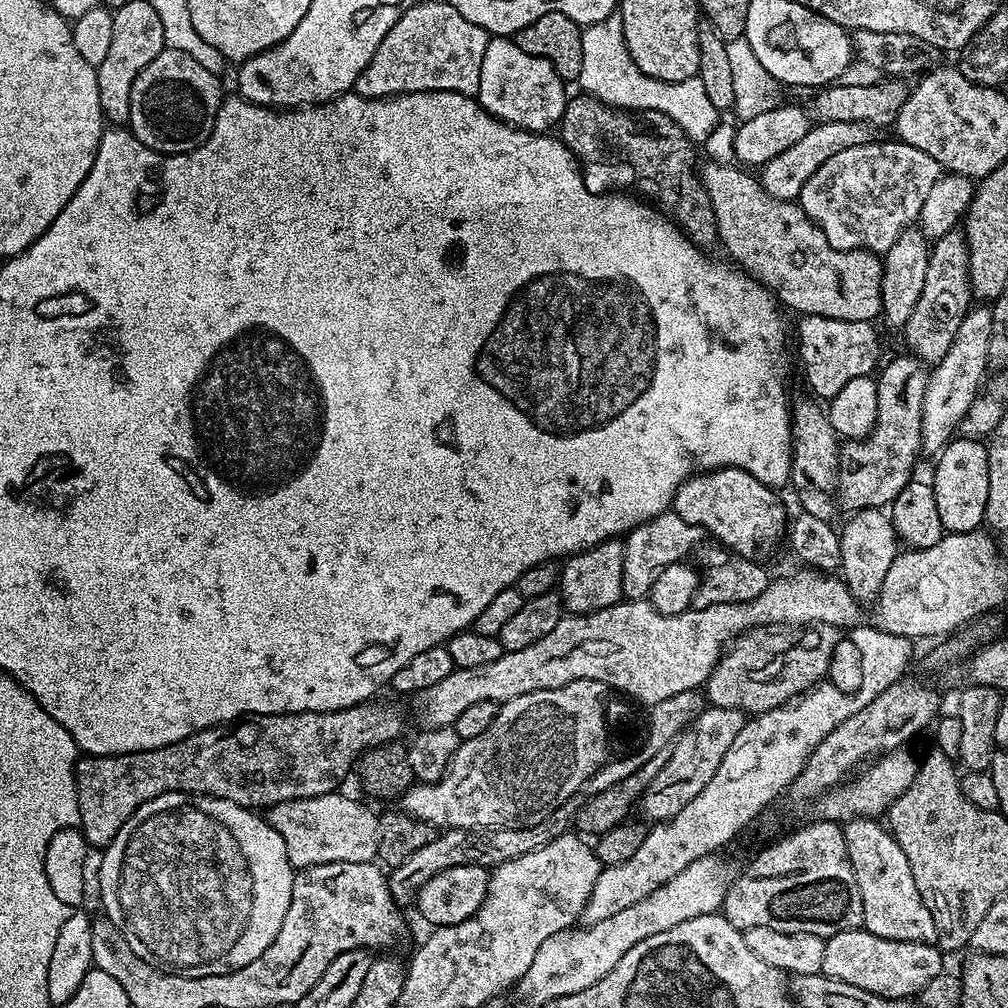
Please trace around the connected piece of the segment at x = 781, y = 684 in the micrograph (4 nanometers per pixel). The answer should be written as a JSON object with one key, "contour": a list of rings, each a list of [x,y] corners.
{"contour":[[[829,624],[798,626],[792,629],[769,625],[752,628],[736,637],[720,657],[704,685],[705,697],[715,708],[738,709],[750,716],[778,709],[802,696],[809,688],[827,677],[828,667],[832,665],[832,655],[840,637],[838,629]]]}

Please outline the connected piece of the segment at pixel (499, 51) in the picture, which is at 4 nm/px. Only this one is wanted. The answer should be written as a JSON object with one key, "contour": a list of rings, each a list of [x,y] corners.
{"contour":[[[492,36],[486,46],[486,54],[482,57],[482,82],[478,82],[476,96],[480,105],[491,116],[497,116],[499,120],[506,121],[513,128],[525,128],[527,132],[543,132],[555,129],[560,123],[564,107],[568,105],[569,93],[564,93],[566,82],[546,58],[538,58],[534,54],[526,54],[516,45],[515,39],[506,36]]]}

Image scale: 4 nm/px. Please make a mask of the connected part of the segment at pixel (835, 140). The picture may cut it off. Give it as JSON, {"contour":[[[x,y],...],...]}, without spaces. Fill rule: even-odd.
{"contour":[[[821,121],[806,131],[799,142],[794,143],[761,167],[761,185],[770,196],[779,200],[793,201],[799,197],[806,179],[810,178],[827,158],[832,158],[839,151],[871,143],[875,139],[873,132],[875,132],[873,125],[868,123]]]}

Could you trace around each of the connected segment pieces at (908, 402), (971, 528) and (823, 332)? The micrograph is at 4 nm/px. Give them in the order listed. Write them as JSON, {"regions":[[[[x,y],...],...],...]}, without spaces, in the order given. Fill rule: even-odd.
{"regions":[[[[911,354],[896,356],[888,365],[885,363],[875,377],[878,390],[878,414],[876,424],[867,436],[856,440],[848,440],[839,445],[840,466],[837,474],[835,495],[841,509],[863,510],[865,508],[887,509],[898,494],[902,494],[902,486],[913,479],[916,459],[922,456],[922,402],[926,398],[926,390],[930,372],[917,357]]],[[[953,438],[939,453],[936,473],[930,476],[934,490],[934,502],[938,506],[938,518],[942,518],[945,533],[975,532],[984,524],[986,510],[986,490],[988,489],[988,450],[979,439]]],[[[806,316],[799,322],[800,364],[804,367],[804,376],[808,379],[809,386],[812,387],[813,397],[831,402],[840,393],[842,386],[871,377],[877,371],[881,360],[880,336],[876,333],[875,323],[867,320],[846,322],[821,316]]]]}

